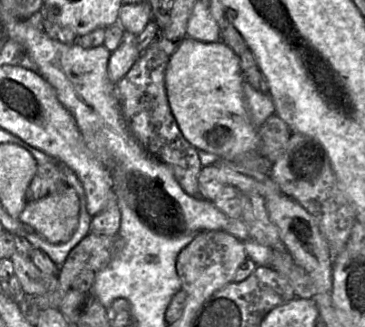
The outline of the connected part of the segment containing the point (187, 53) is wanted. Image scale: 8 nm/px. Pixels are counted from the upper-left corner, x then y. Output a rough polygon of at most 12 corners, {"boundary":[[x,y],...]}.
{"boundary":[[185,38],[168,102],[198,151],[258,152],[238,55]]}

